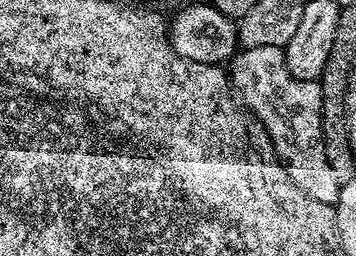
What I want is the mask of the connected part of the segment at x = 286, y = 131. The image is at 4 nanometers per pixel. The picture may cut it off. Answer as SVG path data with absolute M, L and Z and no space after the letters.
M278 46L241 49L231 59L230 86L239 101L268 129L276 154L283 162L290 180L322 204L335 206L340 199L340 185L326 160L322 136L322 88L319 81L298 80L286 68L286 56Z

